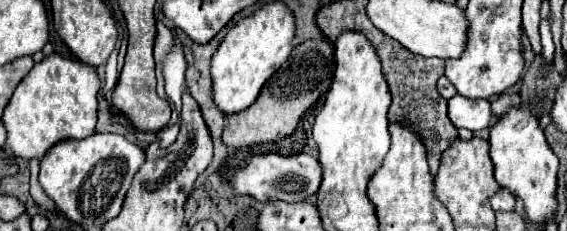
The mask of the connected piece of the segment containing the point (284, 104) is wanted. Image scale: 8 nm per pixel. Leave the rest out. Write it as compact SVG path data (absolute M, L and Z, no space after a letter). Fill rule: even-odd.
M308 40L298 44L288 62L280 66L280 70L266 82L260 90L260 96L248 110L240 114L228 114L226 126L222 132L222 142L230 150L250 148L254 144L264 144L272 140L280 140L290 136L304 116L304 112L328 92L334 78L334 46L328 40Z

